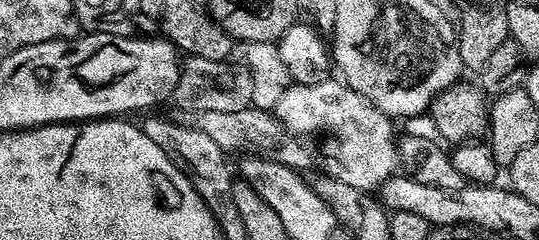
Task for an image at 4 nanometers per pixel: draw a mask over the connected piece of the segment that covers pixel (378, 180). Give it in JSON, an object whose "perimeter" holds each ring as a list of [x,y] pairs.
{"perimeter":[[[329,78],[326,82],[313,84],[291,83],[276,104],[274,114],[294,133],[325,132],[332,136],[340,157],[330,167],[331,175],[349,186],[372,192],[397,175],[398,135],[392,129],[393,117],[378,110],[374,102],[355,92],[343,79]]]}

